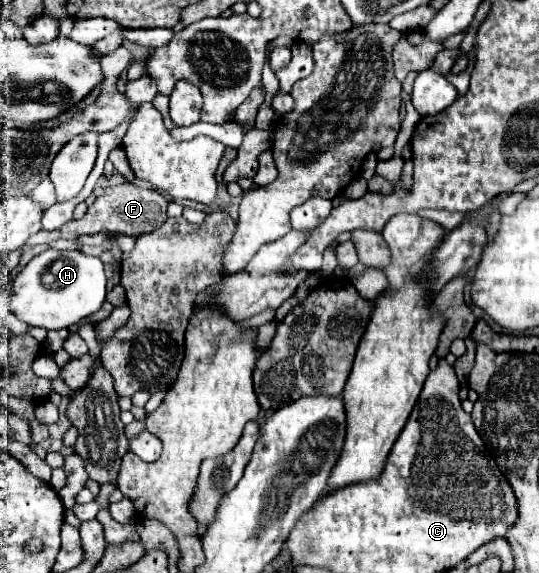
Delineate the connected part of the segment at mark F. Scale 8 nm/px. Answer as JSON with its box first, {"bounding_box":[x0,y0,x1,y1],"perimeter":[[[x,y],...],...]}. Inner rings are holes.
{"bounding_box":[28,183,169,245],"perimeter":[[[127,183],[127,185],[117,185],[117,187],[111,187],[105,191],[103,197],[97,197],[95,203],[89,207],[87,215],[79,220],[72,219],[70,223],[65,224],[62,228],[48,232],[40,230],[36,234],[31,235],[28,240],[30,245],[38,245],[42,242],[41,235],[43,236],[44,244],[48,244],[57,239],[70,239],[79,238],[88,235],[95,235],[103,233],[103,235],[109,235],[109,237],[136,237],[142,233],[149,233],[153,231],[153,227],[159,227],[161,221],[165,221],[165,213],[167,213],[167,205],[169,201],[149,189],[149,187],[141,187],[137,183]],[[75,231],[75,233],[71,233]]]}

